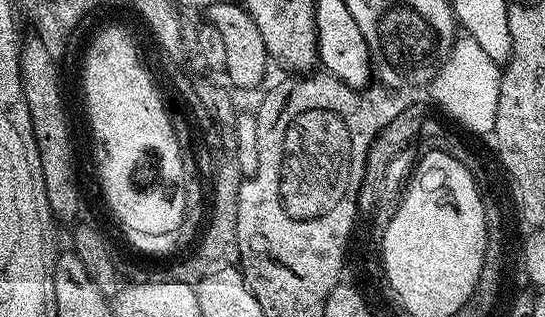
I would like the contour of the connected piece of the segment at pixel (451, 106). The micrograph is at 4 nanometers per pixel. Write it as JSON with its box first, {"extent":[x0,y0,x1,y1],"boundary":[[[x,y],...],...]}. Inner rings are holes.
{"extent":[427,36,501,136],"boundary":[[[468,36],[458,37],[454,47],[446,58],[446,63],[438,70],[430,82],[427,92],[444,108],[462,129],[475,136],[490,135],[495,124],[495,112],[498,111],[499,84],[501,66]]]}

